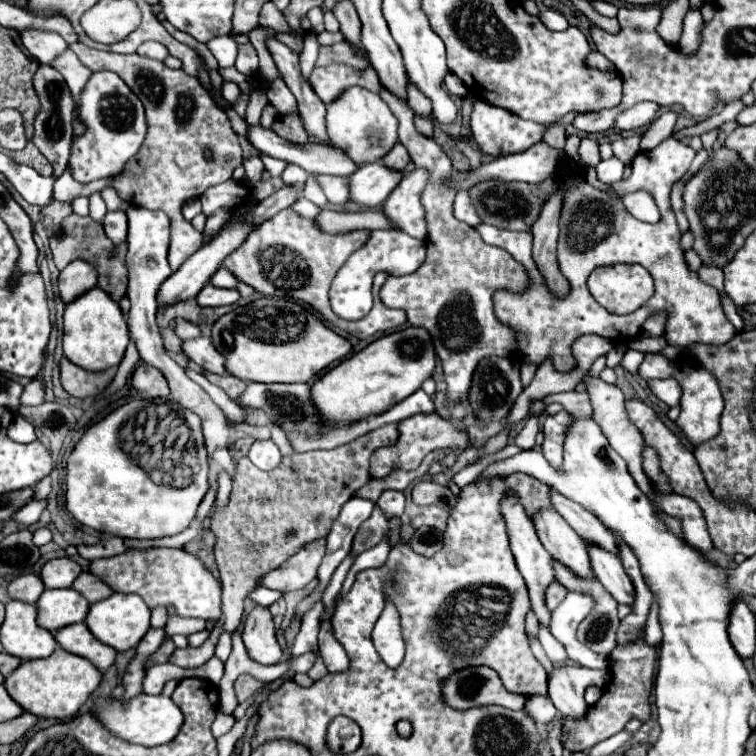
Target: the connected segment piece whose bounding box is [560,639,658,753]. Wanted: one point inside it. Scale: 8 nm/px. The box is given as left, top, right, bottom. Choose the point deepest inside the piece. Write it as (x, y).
(628, 696)

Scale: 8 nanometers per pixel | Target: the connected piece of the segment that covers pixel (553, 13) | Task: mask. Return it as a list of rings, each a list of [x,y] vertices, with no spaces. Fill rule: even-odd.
[[[546,9],[546,11],[540,11],[538,15],[550,30],[553,31],[562,31],[566,30],[569,26],[568,20],[561,13],[558,13],[556,9]]]

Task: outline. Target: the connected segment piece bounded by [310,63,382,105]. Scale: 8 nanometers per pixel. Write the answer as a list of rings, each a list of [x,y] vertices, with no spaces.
[[[326,65],[326,67],[314,67],[314,71],[310,73],[310,83],[314,87],[314,91],[318,93],[318,97],[328,105],[332,101],[336,101],[346,89],[358,85],[364,87],[372,93],[380,93],[382,85],[378,81],[378,75],[374,71],[372,65],[368,65],[366,69],[358,71],[350,65]]]

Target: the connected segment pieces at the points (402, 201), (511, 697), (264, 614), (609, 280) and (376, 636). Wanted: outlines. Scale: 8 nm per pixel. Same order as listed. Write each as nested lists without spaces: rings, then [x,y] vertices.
[[[416,169],[402,177],[382,207],[382,213],[390,219],[392,229],[408,233],[410,237],[426,237],[426,219],[420,203],[422,185],[426,185],[426,171]]]
[[[466,667],[456,671],[442,683],[444,701],[454,709],[470,709],[480,705],[502,705],[522,709],[526,699],[516,693],[506,693],[498,673],[490,667]]]
[[[256,605],[246,621],[244,621],[244,631],[242,631],[244,645],[248,649],[250,659],[272,665],[278,663],[282,657],[282,647],[276,641],[276,629],[274,629],[274,619],[268,607]]]
[[[606,265],[588,277],[592,297],[609,312],[632,313],[654,295],[652,275],[642,265]]]
[[[386,603],[386,609],[374,627],[372,639],[374,639],[374,647],[376,647],[378,655],[390,667],[398,667],[402,663],[404,641],[402,641],[402,633],[400,633],[400,625],[398,625],[398,613],[394,611],[392,603]]]

